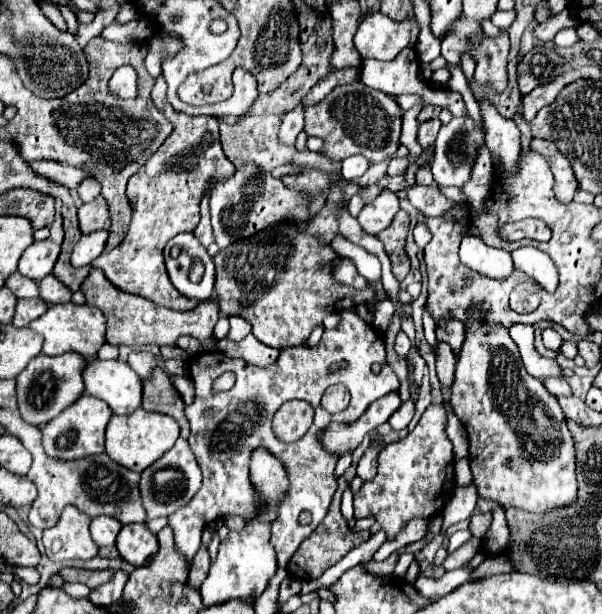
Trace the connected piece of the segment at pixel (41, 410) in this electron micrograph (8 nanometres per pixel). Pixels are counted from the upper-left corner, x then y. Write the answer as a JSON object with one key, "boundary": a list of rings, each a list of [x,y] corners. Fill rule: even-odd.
{"boundary":[[[66,352],[60,356],[46,356],[40,354],[32,358],[16,378],[16,398],[18,410],[26,422],[34,426],[46,426],[46,422],[54,420],[66,406],[70,406],[80,394],[84,394],[82,370],[86,368],[86,360],[76,352]]]}

